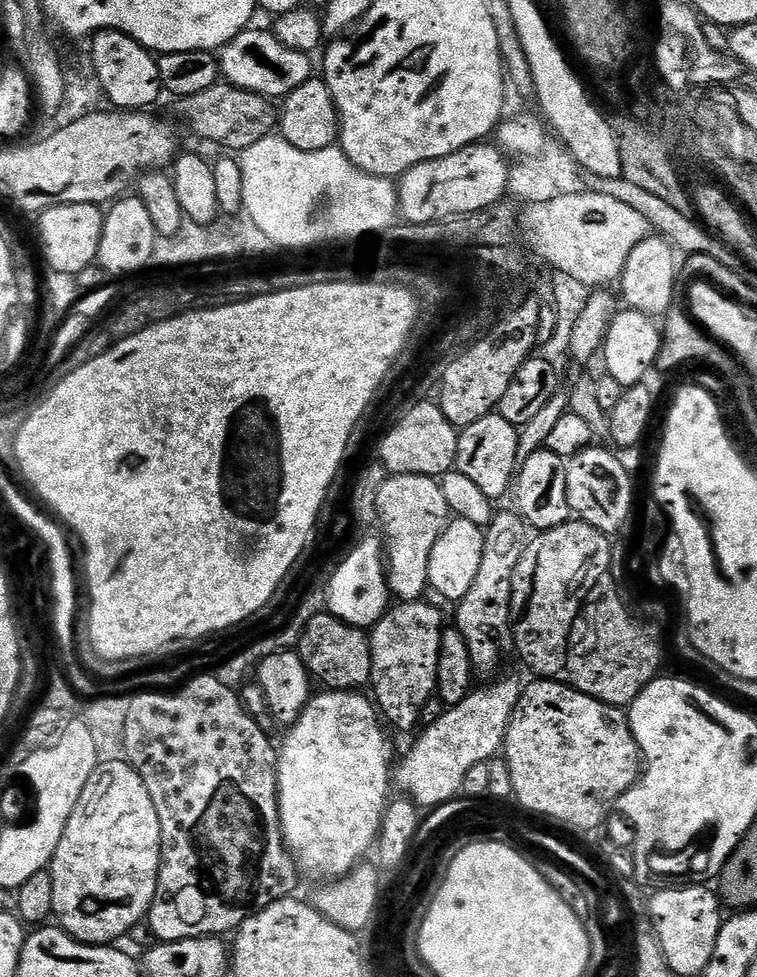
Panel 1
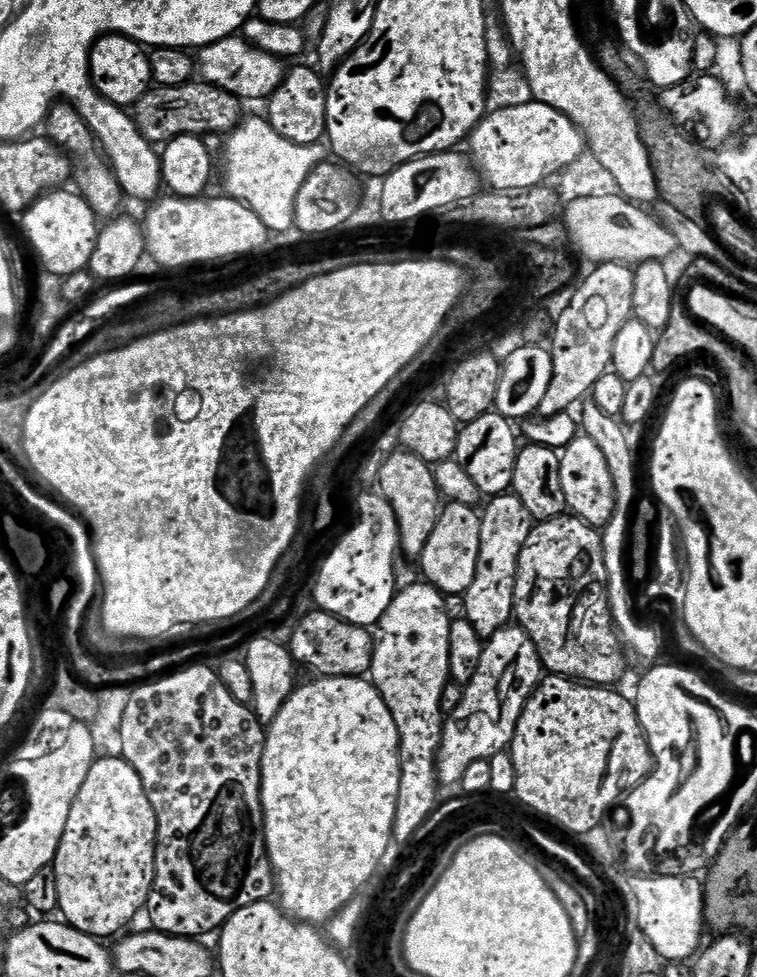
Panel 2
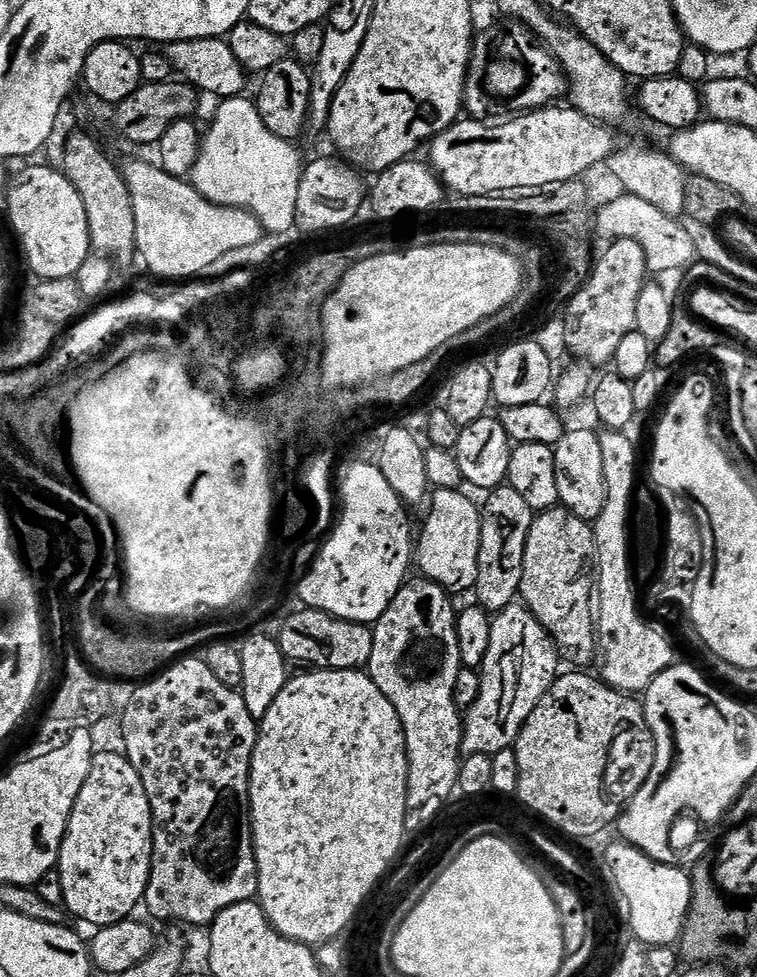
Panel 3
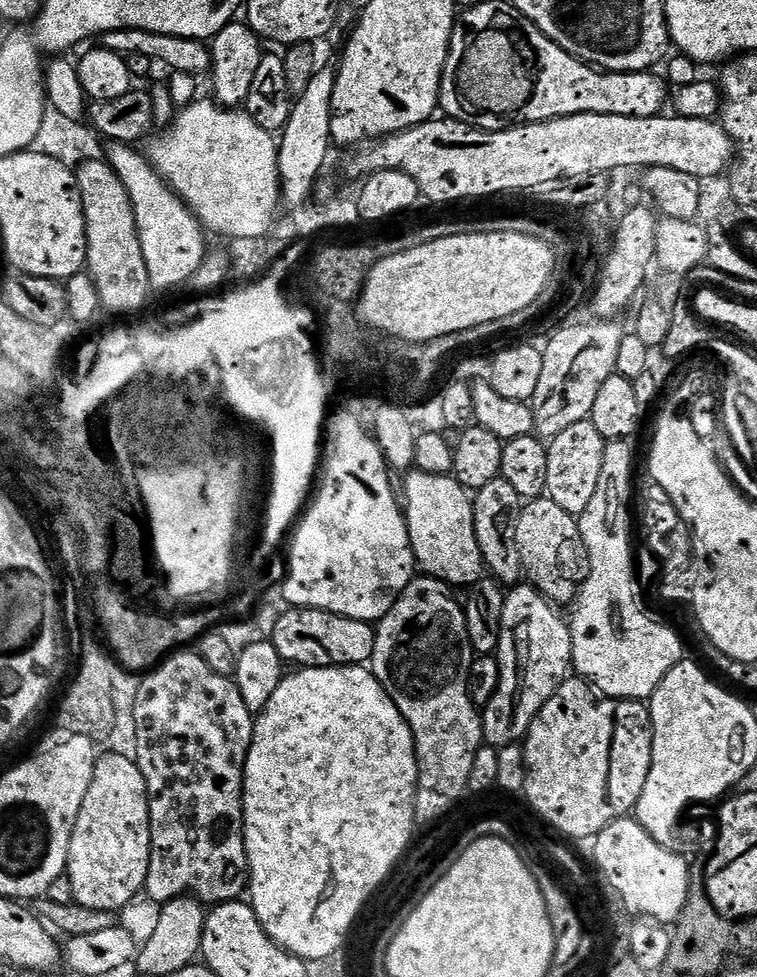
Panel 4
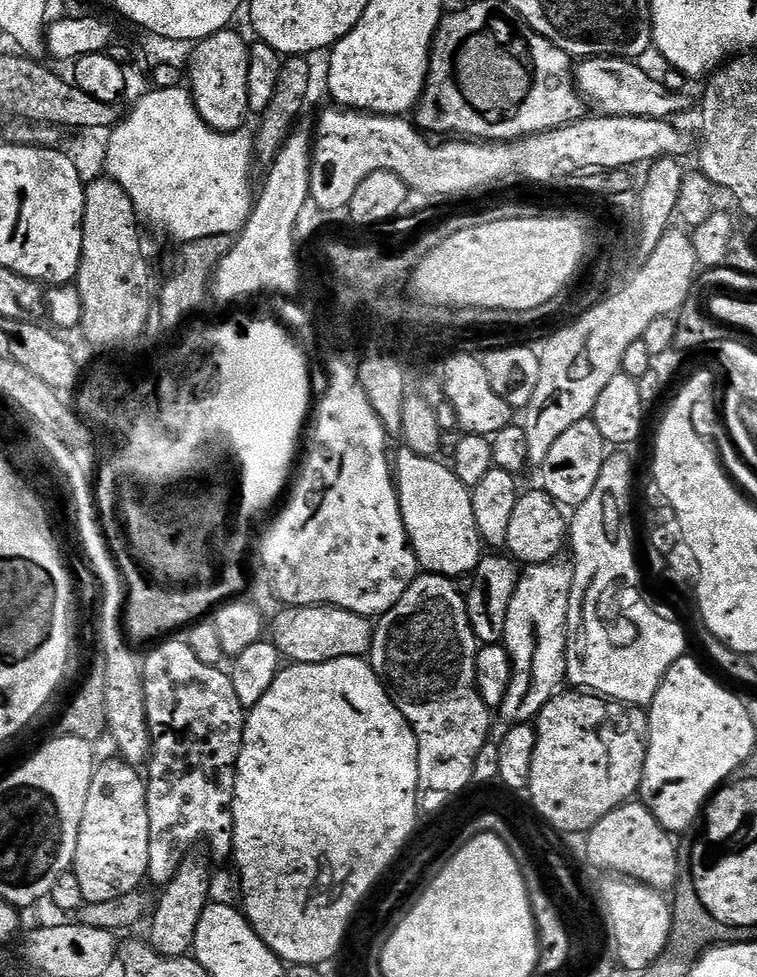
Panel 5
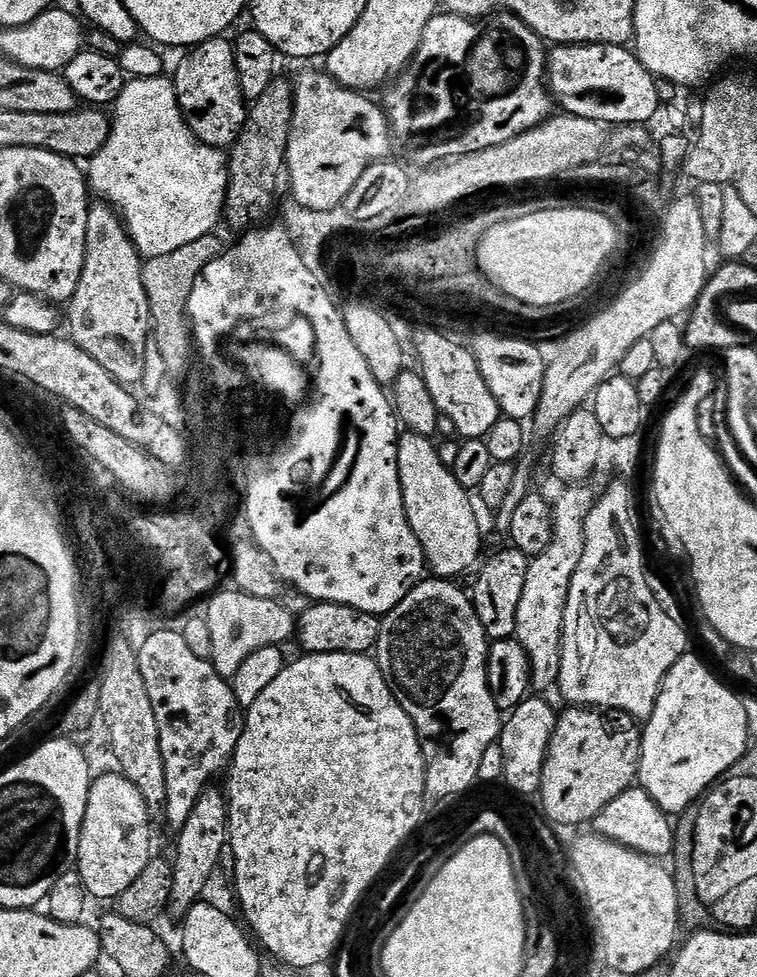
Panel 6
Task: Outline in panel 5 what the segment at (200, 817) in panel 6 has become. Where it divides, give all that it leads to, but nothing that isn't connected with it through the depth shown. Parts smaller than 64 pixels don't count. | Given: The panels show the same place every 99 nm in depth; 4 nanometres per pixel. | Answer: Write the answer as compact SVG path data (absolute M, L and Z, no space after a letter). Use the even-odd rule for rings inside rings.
M196 855L185 856L174 878L169 884L163 885L161 892L164 893L160 900L158 896L151 909L152 929L146 940L155 952L163 956L186 956L192 952L194 938L198 934L198 922L210 903L208 895L212 892L212 868L208 865L209 857Z

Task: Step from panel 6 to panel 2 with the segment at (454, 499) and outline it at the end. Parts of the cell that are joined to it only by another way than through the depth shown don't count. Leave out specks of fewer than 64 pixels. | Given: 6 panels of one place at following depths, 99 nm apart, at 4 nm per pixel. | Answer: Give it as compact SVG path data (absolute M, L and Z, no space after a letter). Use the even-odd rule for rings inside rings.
M445 503L440 509L438 526L434 534L430 534L430 542L426 542L426 550L418 558L418 564L424 571L423 579L443 592L445 597L463 597L464 591L474 582L474 574L478 570L478 550L482 550L481 513L476 508L461 504Z

